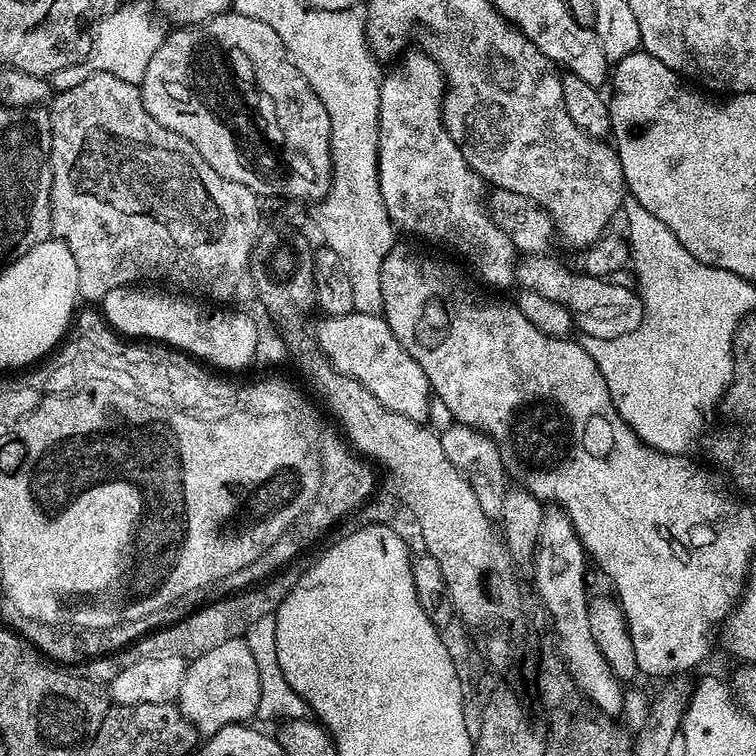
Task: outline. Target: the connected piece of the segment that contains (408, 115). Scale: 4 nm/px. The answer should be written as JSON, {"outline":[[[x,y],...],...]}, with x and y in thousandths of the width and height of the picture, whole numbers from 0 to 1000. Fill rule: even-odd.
{"outline":[[[560,66],[533,70],[529,86],[520,95],[508,95],[503,115],[503,181],[500,183],[500,246],[505,251],[505,267],[520,298],[530,308],[557,312],[571,323],[583,323],[604,333],[640,376],[651,381],[672,381],[683,376],[685,335],[677,316],[653,294],[646,282],[643,241],[626,222],[619,221],[611,198],[595,183],[587,165],[587,95],[574,77]]]}

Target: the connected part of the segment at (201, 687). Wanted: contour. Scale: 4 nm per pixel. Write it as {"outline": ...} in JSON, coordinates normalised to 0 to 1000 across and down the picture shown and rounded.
{"outline":[[[323,845],[294,849],[245,882],[237,934],[266,975],[288,971],[306,958],[332,954],[341,939],[341,881]]]}

